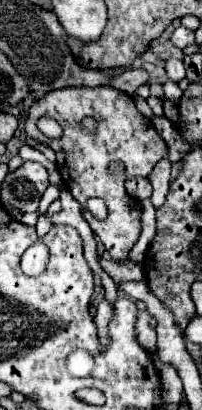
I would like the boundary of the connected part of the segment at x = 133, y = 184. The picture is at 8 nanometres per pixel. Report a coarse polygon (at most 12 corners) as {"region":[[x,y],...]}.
{"region":[[148,178],[126,180],[126,190],[136,200],[150,198]]}

